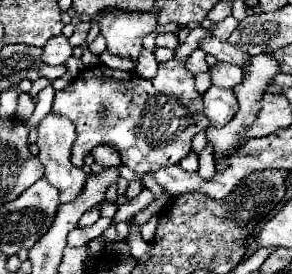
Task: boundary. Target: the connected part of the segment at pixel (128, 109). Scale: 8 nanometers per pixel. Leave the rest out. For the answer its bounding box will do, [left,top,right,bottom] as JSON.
[53,28,209,176]

